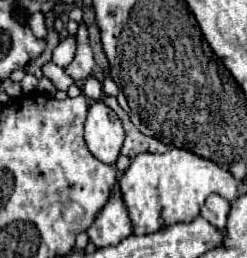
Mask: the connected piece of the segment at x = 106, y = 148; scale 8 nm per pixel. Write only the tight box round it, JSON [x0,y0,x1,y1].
[84,101,124,165]

